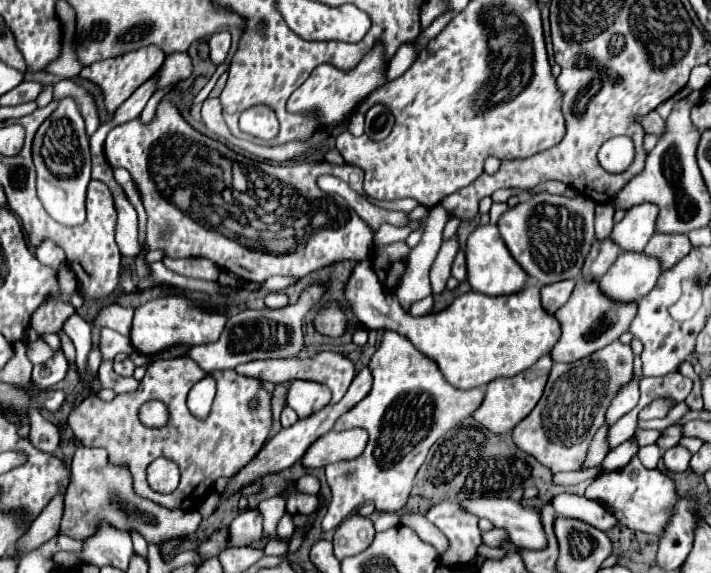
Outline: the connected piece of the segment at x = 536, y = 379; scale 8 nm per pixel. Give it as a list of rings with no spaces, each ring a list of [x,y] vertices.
[[[546,355],[532,369],[526,369],[526,371],[514,375],[514,377],[502,377],[502,379],[494,379],[492,383],[488,383],[488,391],[486,391],[484,403],[474,413],[474,419],[480,425],[486,425],[486,429],[490,429],[494,433],[512,431],[540,401],[552,365],[554,365],[554,359],[550,355]]]

